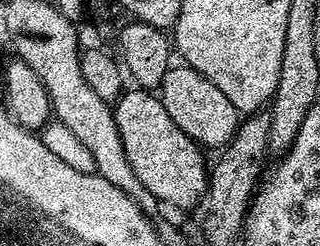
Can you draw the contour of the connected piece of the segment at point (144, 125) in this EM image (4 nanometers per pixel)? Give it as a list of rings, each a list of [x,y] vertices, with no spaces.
[[[139,87],[129,88],[120,94],[114,106],[118,135],[122,135],[122,147],[126,147],[126,159],[130,159],[130,167],[134,167],[134,175],[155,195],[157,202],[173,205],[176,209],[192,209],[207,194],[209,188],[209,166],[204,166],[201,146],[191,141],[174,119],[166,115],[166,107],[162,107],[159,96],[155,92]]]

